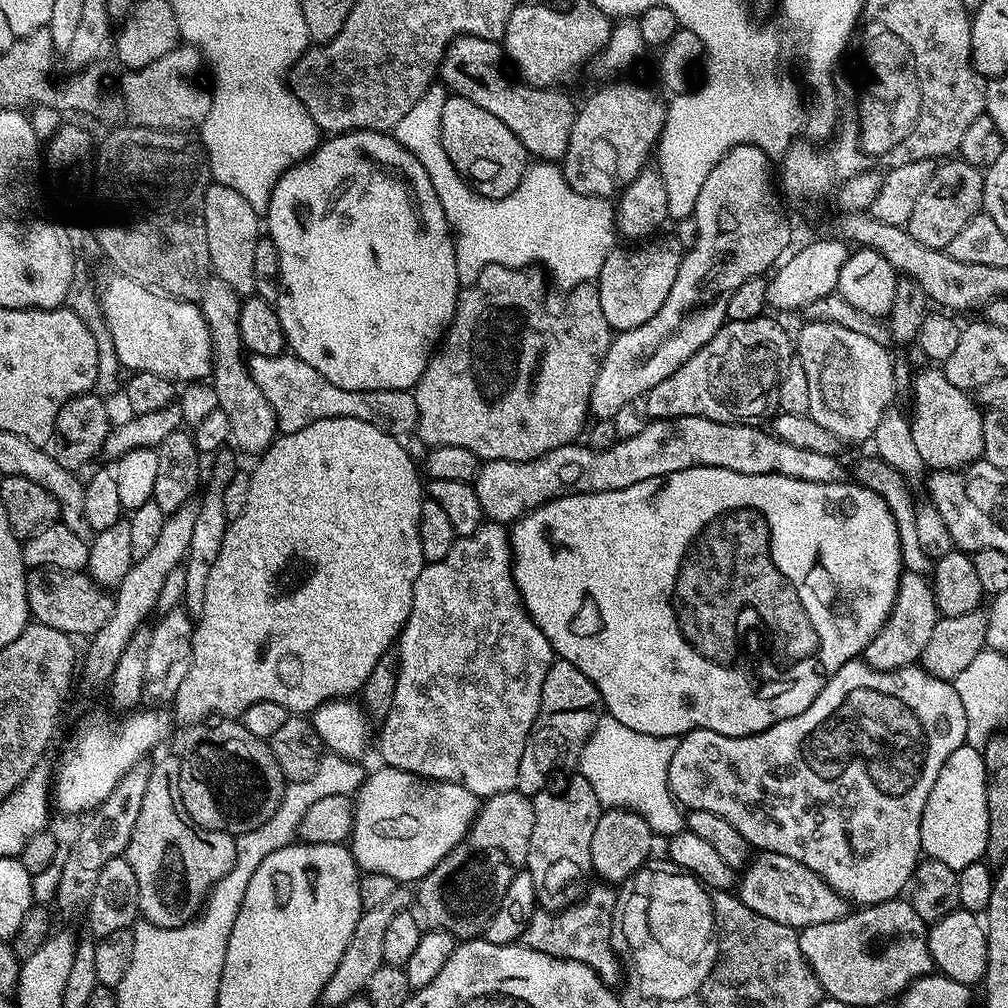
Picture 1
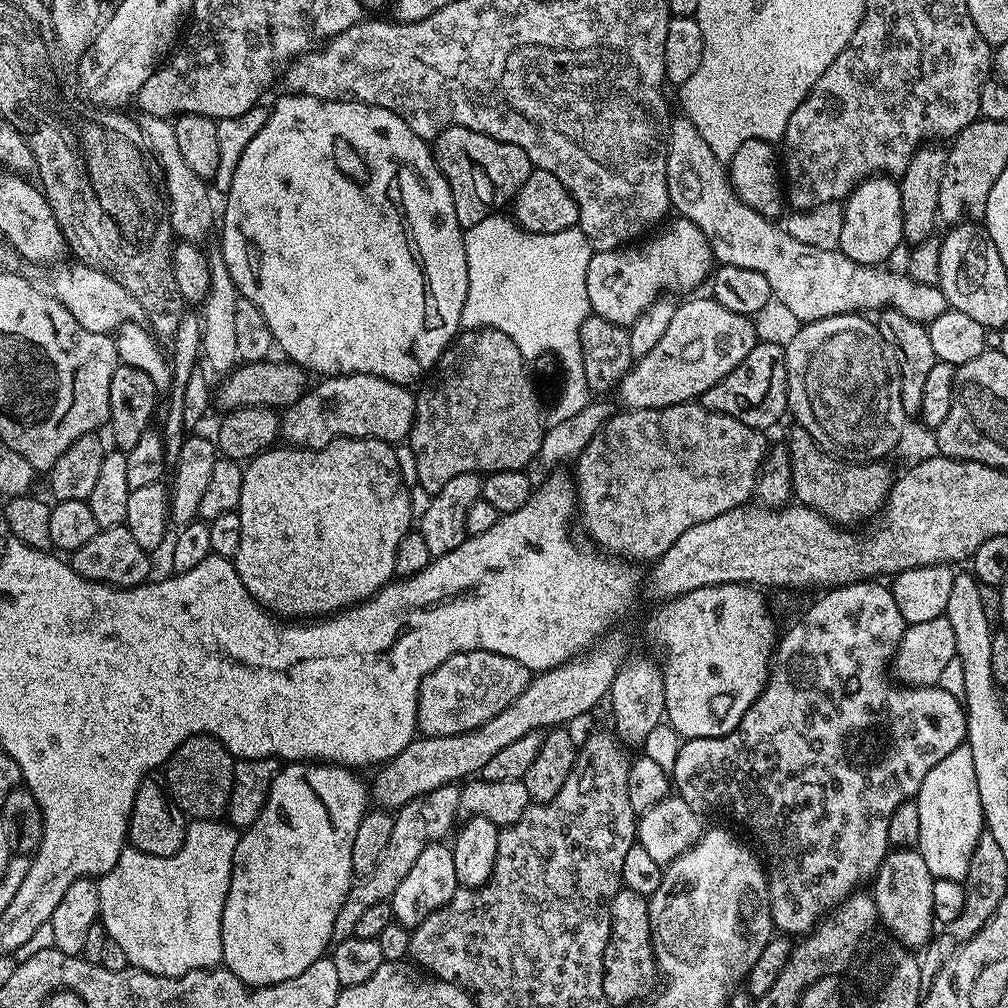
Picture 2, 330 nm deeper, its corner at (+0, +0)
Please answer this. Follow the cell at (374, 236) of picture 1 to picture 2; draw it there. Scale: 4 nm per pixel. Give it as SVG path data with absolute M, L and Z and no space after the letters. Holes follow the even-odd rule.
M284 94L276 105L271 105L268 121L246 146L234 170L233 182L225 200L228 201L224 204L224 212L222 208L224 233L220 236L218 251L224 255L230 278L234 278L234 286L241 297L254 302L254 306L262 310L262 318L266 318L266 326L270 326L275 347L279 351L281 348L285 352L281 353L291 363L300 365L309 373L321 372L319 375L324 378L366 374L412 386L416 379L419 381L425 374L431 373L441 354L461 331L462 306L468 293L465 229L458 222L458 214L454 214L450 186L440 173L429 141L414 134L414 130L410 130L398 114L360 100L323 100L313 96Z

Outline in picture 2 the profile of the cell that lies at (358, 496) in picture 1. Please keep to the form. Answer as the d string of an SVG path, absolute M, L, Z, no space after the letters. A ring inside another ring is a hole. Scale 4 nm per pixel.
M341 438L324 448L297 448L295 446L273 446L267 452L252 457L243 465L242 498L240 499L240 521L242 522L242 542L238 545L238 554L234 558L234 567L238 578L242 578L242 586L251 596L267 608L269 612L280 618L323 618L335 614L363 600L375 596L394 576L394 550L398 550L398 542L413 527L412 496L409 485L404 483L398 470L398 458L393 445L385 440L357 440Z

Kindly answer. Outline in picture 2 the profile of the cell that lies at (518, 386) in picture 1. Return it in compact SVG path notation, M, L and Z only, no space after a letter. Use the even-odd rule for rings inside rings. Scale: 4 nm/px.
M493 328L464 330L441 354L436 367L423 381L424 389L415 393L416 416L406 443L414 450L416 484L425 494L442 490L450 478L474 472L487 474L502 470L524 470L540 454L545 429L542 427L542 403L528 377L524 355L506 334Z

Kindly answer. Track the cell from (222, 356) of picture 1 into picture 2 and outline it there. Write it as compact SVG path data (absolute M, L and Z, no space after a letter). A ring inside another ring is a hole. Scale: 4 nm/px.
M141 115L138 123L151 159L162 169L162 176L164 172L162 188L164 192L168 191L166 193L168 217L172 223L173 233L181 241L203 245L205 243L203 240L212 232L212 223L215 220L217 223L218 220L217 209L216 212L212 209L213 193L210 191L209 185L198 174L194 174L194 170L190 170L190 166L186 166L182 153L178 151L178 142L174 139L174 123L171 119L163 120L157 116Z

